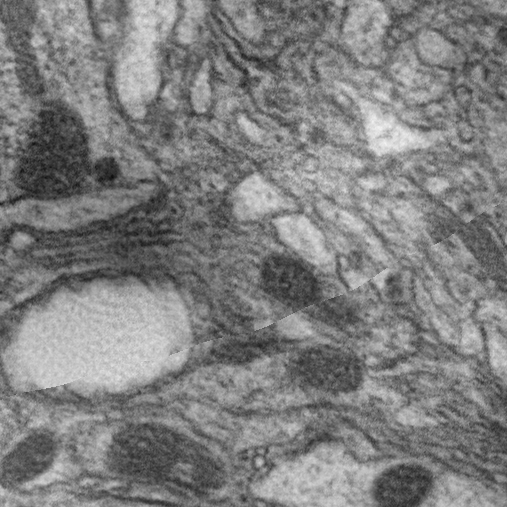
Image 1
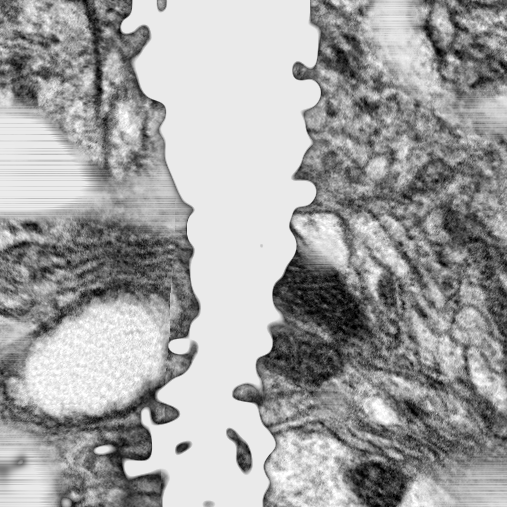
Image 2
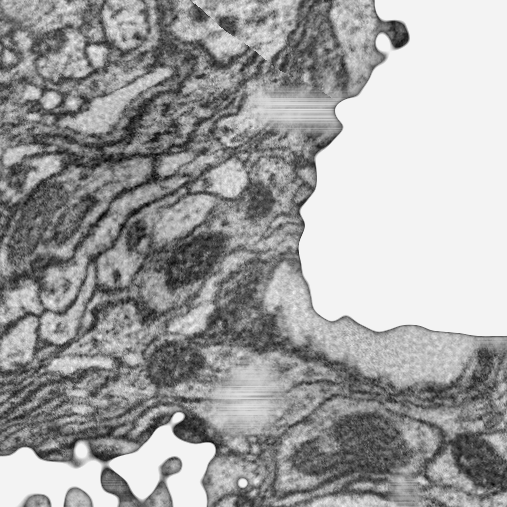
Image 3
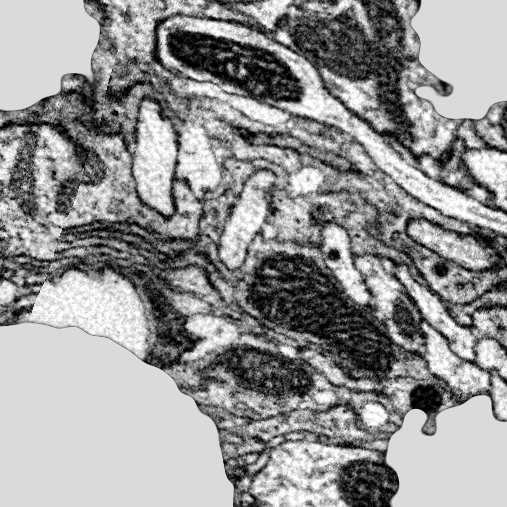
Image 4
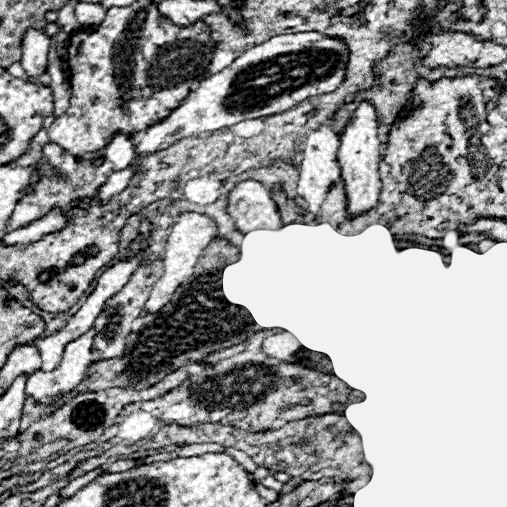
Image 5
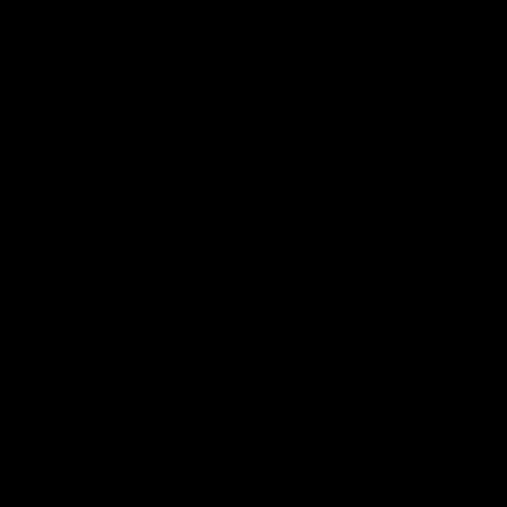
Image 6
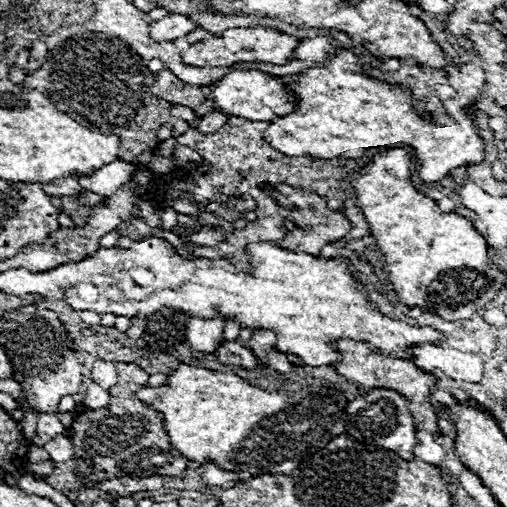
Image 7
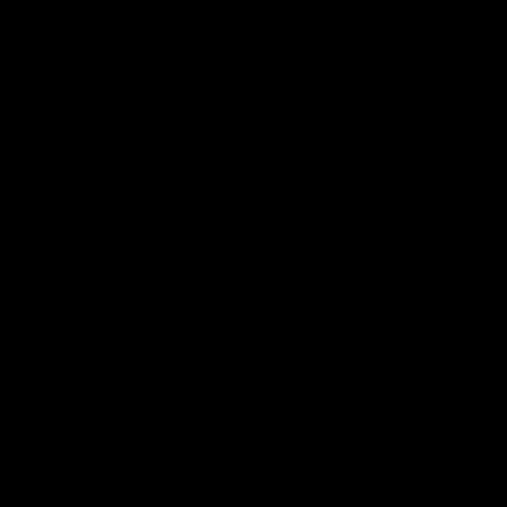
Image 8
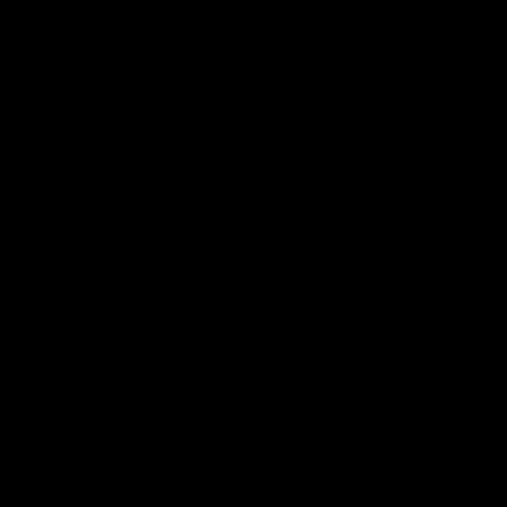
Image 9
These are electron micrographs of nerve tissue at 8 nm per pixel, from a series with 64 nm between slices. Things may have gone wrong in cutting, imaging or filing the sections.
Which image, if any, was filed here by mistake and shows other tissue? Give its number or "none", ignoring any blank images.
7

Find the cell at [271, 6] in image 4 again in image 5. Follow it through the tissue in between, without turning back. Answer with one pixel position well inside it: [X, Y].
[183, 11]

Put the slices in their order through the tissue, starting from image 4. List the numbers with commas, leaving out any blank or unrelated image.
4, 5, 2, 1, 3

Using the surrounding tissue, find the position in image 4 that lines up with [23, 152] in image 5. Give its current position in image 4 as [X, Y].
[490, 136]

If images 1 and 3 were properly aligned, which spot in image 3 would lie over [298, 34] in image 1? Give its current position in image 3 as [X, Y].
[191, 36]

